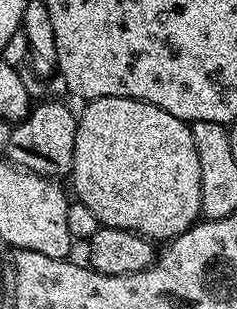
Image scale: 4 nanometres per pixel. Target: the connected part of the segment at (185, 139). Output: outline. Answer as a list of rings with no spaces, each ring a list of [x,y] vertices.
[[[103,97],[88,100],[82,107],[75,133],[72,194],[95,213],[98,224],[134,231],[150,241],[168,241],[202,218],[199,153],[191,141],[190,124],[141,99]]]

